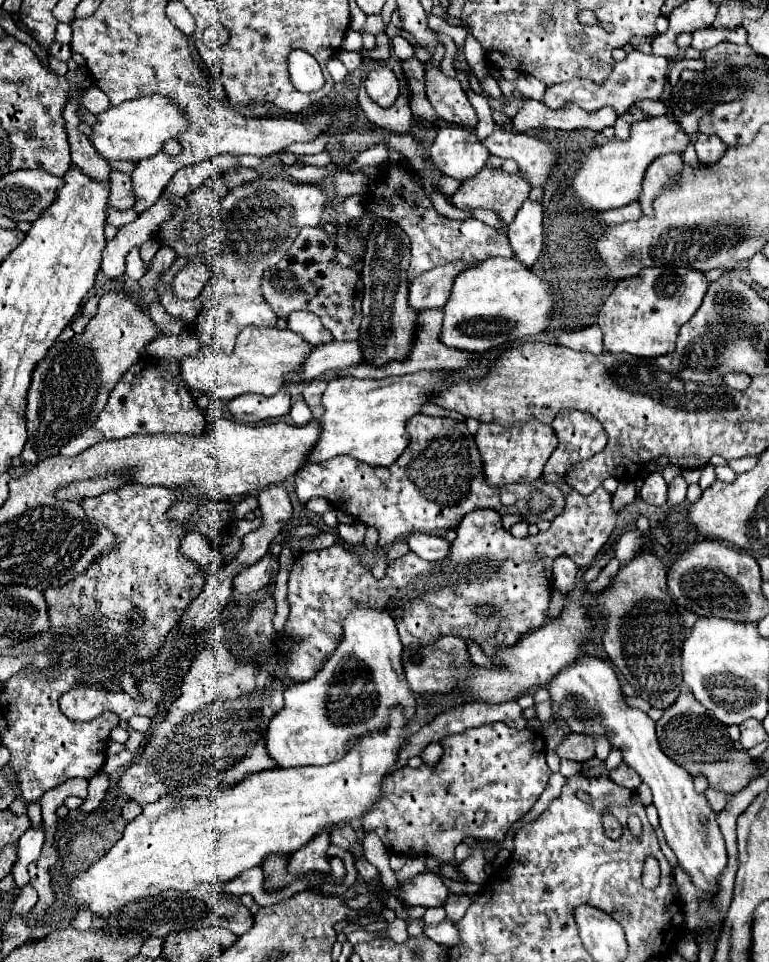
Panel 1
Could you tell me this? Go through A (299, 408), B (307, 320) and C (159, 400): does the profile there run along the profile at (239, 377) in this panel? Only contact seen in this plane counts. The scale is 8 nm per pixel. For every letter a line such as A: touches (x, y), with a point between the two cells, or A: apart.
A: apart
B: touches (300, 335)
C: touches (179, 376)

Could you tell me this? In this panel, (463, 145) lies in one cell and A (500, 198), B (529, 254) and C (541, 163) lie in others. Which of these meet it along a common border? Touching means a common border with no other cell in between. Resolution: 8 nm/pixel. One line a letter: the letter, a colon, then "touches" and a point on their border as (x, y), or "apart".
A: touches (473, 176)
B: apart
C: touches (486, 148)

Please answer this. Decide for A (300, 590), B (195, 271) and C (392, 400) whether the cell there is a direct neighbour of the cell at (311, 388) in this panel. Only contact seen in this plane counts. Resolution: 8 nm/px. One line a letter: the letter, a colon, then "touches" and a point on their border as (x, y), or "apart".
A: apart
B: apart
C: touches (321, 399)

